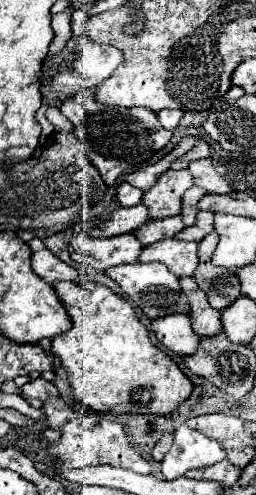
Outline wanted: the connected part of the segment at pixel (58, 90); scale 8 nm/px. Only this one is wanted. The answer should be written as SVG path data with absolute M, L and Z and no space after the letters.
M83 33L77 41L67 41L67 45L63 47L61 53L49 53L43 59L43 67L41 67L41 93L47 105L51 107L61 107L65 99L77 95L83 89L95 89L97 85L101 85L107 77L111 77L111 73L123 63L123 53L113 47L113 45L103 45L103 43L95 43L87 37L87 33Z

